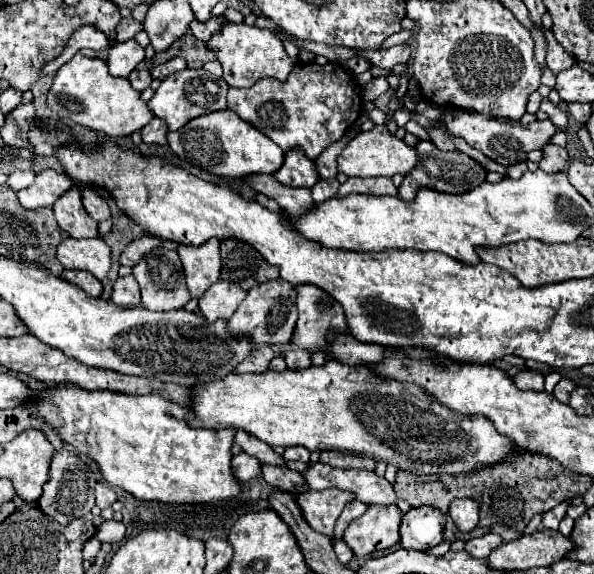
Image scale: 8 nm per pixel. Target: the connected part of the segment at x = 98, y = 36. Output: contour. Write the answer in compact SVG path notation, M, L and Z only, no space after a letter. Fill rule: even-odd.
M80 26L72 36L70 42L66 44L64 52L58 56L58 60L54 60L52 64L44 66L44 76L52 76L56 74L58 66L62 66L66 60L70 60L76 52L84 50L84 48L92 48L92 50L106 50L110 46L110 40L106 38L106 34L102 30L98 30L98 26Z

